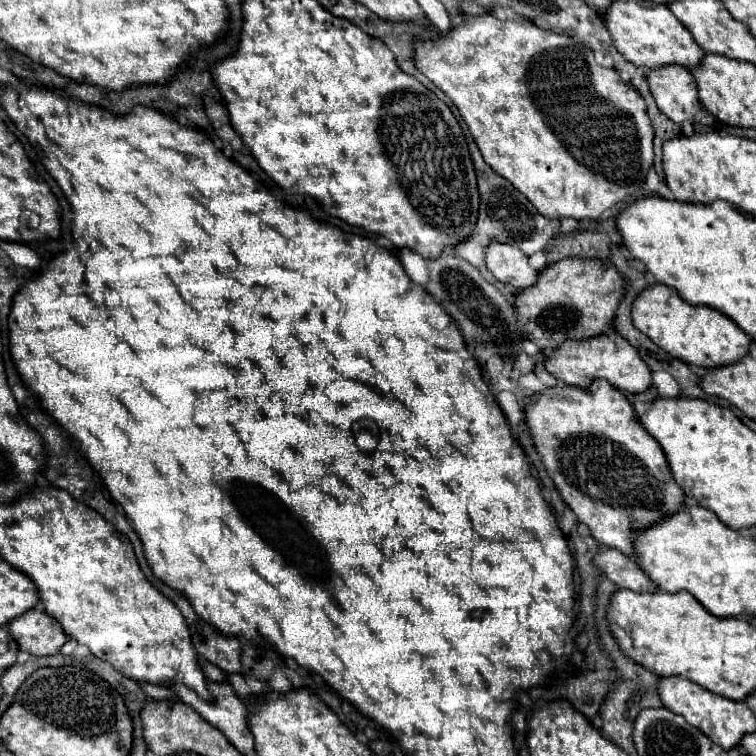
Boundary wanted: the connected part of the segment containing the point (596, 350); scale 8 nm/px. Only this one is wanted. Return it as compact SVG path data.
M614 330L586 340L566 340L546 358L544 368L564 384L580 388L586 388L594 378L604 378L622 392L644 392L650 386L650 368L638 356L636 348Z

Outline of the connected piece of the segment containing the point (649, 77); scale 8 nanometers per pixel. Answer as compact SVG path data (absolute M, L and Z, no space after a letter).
M660 66L646 68L646 82L650 92L662 110L672 122L684 124L692 122L694 114L702 110L696 96L696 82L684 66Z

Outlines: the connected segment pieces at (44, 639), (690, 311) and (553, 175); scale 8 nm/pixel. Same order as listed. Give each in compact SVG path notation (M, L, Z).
M32 608L8 624L8 632L18 642L18 648L32 656L58 654L66 642L66 634L60 624L44 614L42 608Z
M652 284L636 296L636 304L632 304L632 322L668 354L702 368L738 362L742 356L746 356L752 342L750 336L722 312L708 306L692 306L680 300L680 296L664 284Z
M492 12L488 14L478 14L478 16L462 16L462 22L450 28L448 32L440 32L432 40L418 40L414 38L416 44L416 68L430 78L458 108L460 116L468 124L468 130L476 142L476 146L482 152L484 162L502 178L506 178L516 190L520 190L532 204L534 208L550 218L576 218L576 220L600 220L600 216L616 206L618 202L624 202L628 196L636 194L640 186L644 184L646 172L654 162L654 150L652 150L652 138L654 130L650 126L650 120L646 116L646 104L638 90L632 84L624 84L614 70L608 70L604 66L598 66L594 62L594 54L590 48L582 46L580 42L574 42L566 34L558 34L552 30L542 30L534 26L528 20L516 22L516 20L500 20Z

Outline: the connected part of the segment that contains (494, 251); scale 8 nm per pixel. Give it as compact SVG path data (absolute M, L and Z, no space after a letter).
M496 238L488 242L484 248L484 258L486 258L486 268L500 280L500 282L510 282L516 290L528 288L536 282L538 270L530 268L528 256L520 252L512 244L504 244Z

